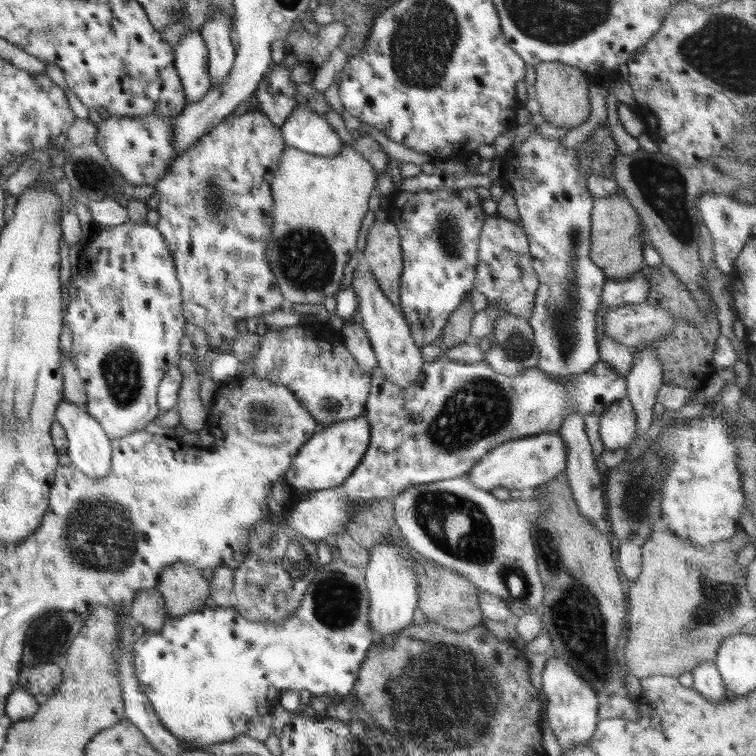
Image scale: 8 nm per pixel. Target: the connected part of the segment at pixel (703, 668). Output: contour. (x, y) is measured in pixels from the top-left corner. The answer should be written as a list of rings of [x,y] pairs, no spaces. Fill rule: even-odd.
[[[713,661],[696,664],[696,668],[691,673],[693,674],[693,690],[704,699],[718,704],[728,698],[727,689]]]

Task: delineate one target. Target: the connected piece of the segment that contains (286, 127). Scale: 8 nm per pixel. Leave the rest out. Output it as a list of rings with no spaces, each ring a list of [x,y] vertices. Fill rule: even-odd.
[[[298,106],[280,130],[286,145],[316,156],[334,158],[346,146],[328,120],[308,106]]]

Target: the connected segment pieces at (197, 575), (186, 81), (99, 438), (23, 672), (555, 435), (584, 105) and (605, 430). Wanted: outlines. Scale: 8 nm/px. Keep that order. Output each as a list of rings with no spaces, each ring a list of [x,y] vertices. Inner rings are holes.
[[[180,562],[161,571],[156,590],[163,596],[168,617],[174,618],[204,608],[210,594],[201,570]]]
[[[200,28],[190,30],[174,45],[174,67],[190,102],[200,101],[209,88],[208,47]]]
[[[62,400],[56,408],[55,419],[64,427],[67,446],[65,451],[71,464],[80,472],[84,472],[88,478],[102,478],[108,474],[111,467],[111,440],[106,436],[104,429],[86,410],[73,403]]]
[[[46,663],[34,668],[20,668],[19,687],[32,695],[52,696],[63,683],[62,663]]]
[[[558,431],[528,435],[505,442],[486,453],[466,472],[466,477],[480,489],[492,492],[494,487],[506,487],[514,494],[525,493],[561,476],[566,468],[566,443]]]
[[[555,61],[540,63],[536,67],[536,100],[540,104],[540,115],[544,116],[551,126],[574,129],[588,120],[591,115],[589,100],[589,82],[577,68]]]
[[[624,397],[612,402],[599,415],[599,437],[606,450],[616,450],[632,443],[638,432],[634,407]]]

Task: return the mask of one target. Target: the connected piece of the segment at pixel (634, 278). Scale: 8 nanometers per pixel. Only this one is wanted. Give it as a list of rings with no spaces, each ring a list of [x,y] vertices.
[[[634,273],[624,281],[606,281],[602,290],[602,303],[608,310],[623,304],[636,304],[646,301],[648,293],[648,280],[645,280],[644,273]]]

